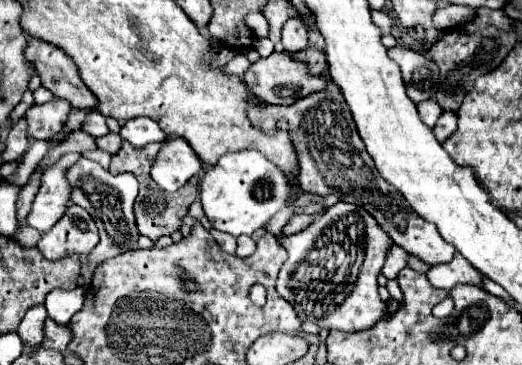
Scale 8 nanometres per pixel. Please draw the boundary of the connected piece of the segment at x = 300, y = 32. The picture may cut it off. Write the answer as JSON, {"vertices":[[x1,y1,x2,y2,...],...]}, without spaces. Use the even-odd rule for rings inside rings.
{"vertices":[[289,19,283,27,283,47,287,53,295,53,307,47,307,29,301,19]]}

